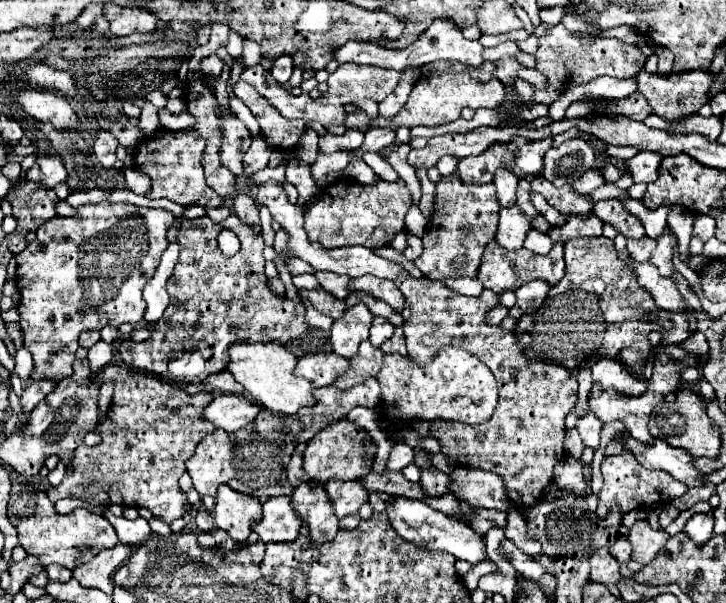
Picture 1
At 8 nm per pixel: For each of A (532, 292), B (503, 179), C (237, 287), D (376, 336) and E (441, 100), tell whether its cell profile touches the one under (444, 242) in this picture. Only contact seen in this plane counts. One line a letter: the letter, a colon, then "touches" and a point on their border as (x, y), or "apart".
A: apart
B: touches (497, 195)
C: apart
D: apart
E: apart

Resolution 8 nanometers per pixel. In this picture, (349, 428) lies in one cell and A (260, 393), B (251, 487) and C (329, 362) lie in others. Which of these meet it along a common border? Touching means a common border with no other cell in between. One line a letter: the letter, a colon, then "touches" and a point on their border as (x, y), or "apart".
A: apart
B: touches (326, 426)
C: apart

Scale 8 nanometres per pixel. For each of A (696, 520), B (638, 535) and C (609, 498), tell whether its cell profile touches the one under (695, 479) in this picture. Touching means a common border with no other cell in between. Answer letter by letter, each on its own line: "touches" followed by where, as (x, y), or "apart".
A: apart
B: apart
C: touches (655, 469)

